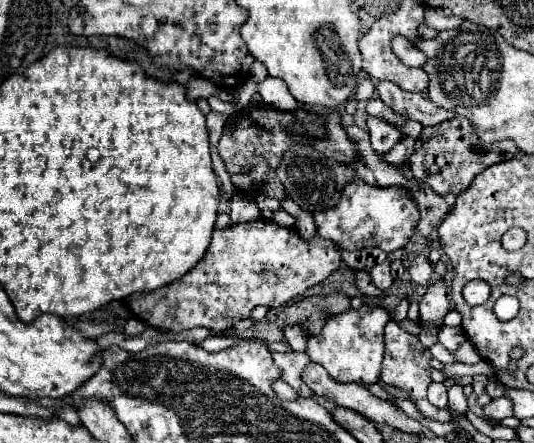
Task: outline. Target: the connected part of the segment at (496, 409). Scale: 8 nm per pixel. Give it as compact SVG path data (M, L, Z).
M501 397L501 399L493 399L489 405L485 405L485 419L491 419L491 421L499 421L499 419L505 419L505 417L511 417L513 413L513 407L511 407L511 401Z

